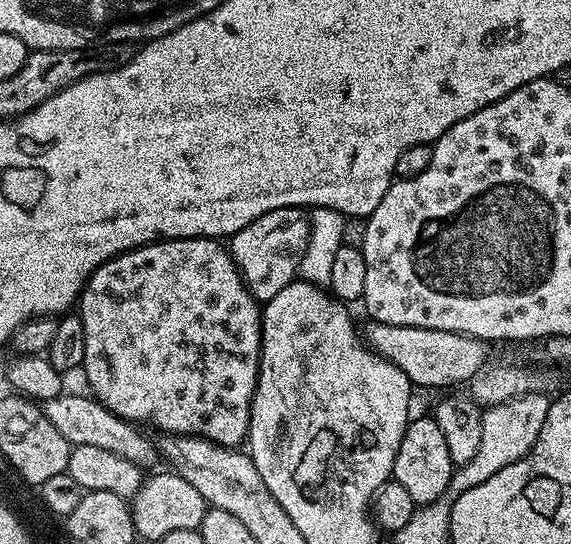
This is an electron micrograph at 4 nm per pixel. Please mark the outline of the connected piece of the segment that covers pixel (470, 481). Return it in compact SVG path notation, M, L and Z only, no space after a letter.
M535 393L522 395L509 403L500 403L495 407L487 407L482 413L482 430L480 449L467 463L461 464L450 479L449 494L451 496L464 493L492 477L492 473L500 473L508 465L520 461L534 447L534 442L540 437L540 429L544 429L544 417L548 417L552 399L549 394Z

